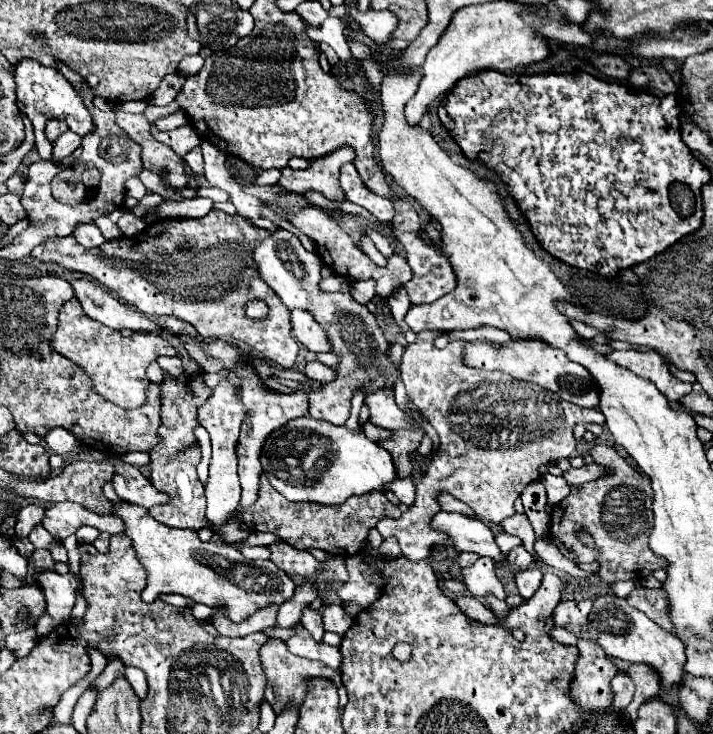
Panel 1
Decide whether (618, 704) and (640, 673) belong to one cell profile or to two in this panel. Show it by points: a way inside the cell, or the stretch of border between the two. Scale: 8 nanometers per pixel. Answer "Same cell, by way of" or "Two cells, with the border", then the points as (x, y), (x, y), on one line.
Two cells, with the border (622, 712), (625, 708), (627, 708), (627, 706), (629, 706), (629, 704), (632, 704), (634, 698), (633, 680), (631, 680), (631, 677), (627, 672)

